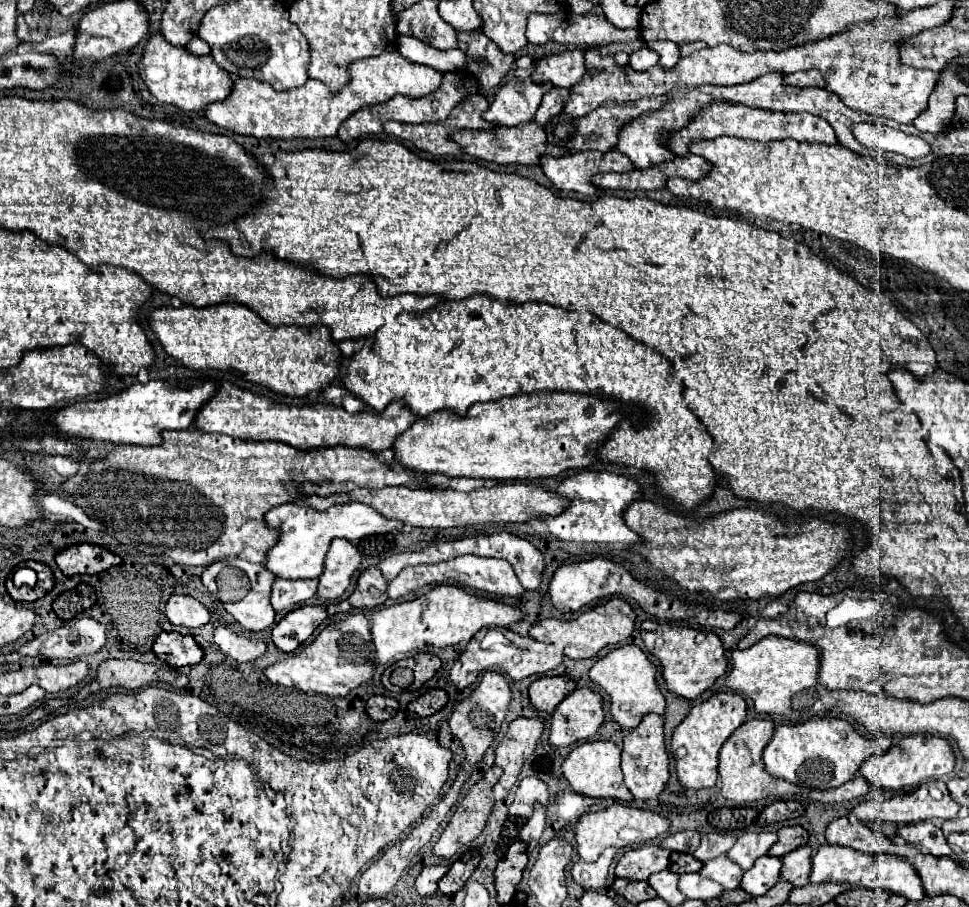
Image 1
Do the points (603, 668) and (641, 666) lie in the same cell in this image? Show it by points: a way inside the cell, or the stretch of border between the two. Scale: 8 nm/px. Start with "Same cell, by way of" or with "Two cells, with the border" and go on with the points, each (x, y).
Same cell, by way of (622, 673)

